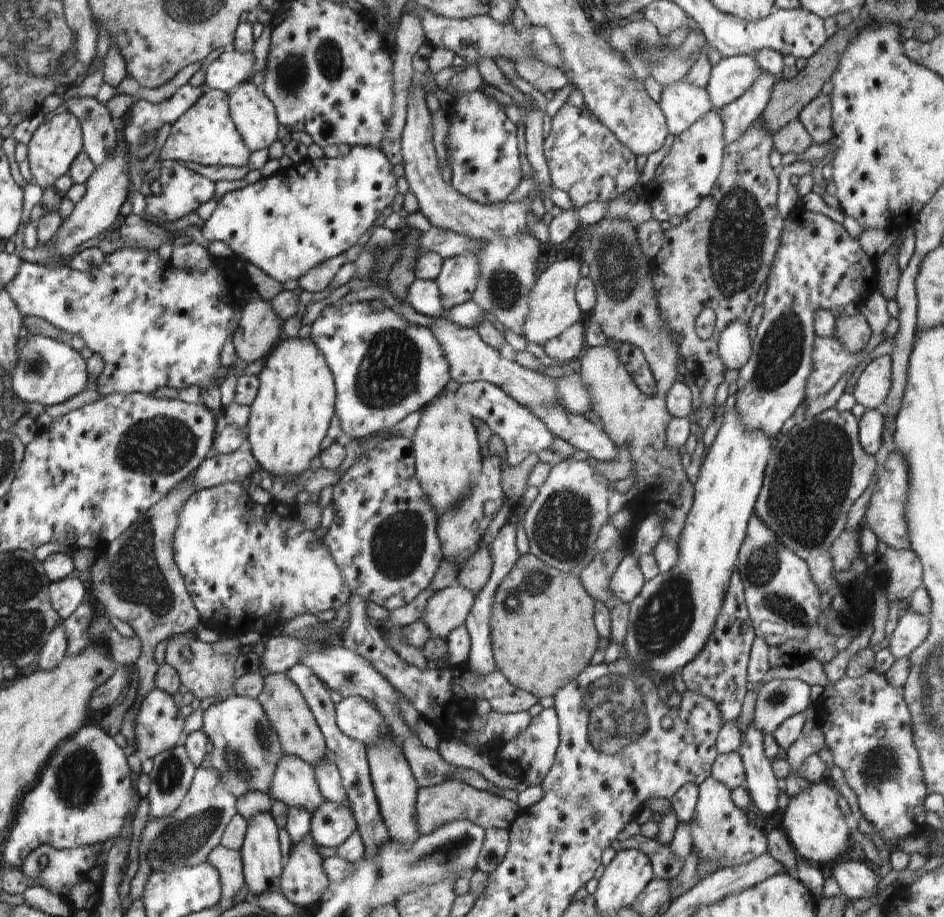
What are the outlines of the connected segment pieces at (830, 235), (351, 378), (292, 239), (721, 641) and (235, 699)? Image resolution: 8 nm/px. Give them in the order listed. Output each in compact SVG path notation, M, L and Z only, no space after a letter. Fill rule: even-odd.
M798 202L797 206L790 212L789 216L784 219L784 229L781 235L781 242L778 251L776 252L776 256L774 261L772 262L772 267L769 271L769 276L767 278L768 281L768 290L766 290L766 297L764 298L763 303L763 318L758 326L755 335L752 337L752 348L751 348L751 356L748 362L746 362L745 366L742 366L740 369L740 375L738 380L735 382L735 386L732 388L733 391L736 392L736 401L733 406L736 408L736 412L738 412L738 416L742 418L742 424L746 426L746 428L750 428L750 430L760 430L760 432L764 432L768 438L774 438L780 430L782 430L783 424L786 420L789 420L794 415L794 410L802 404L802 402L806 399L806 384L808 384L808 380L810 380L810 374L814 370L814 340L816 340L816 332L814 332L814 314L818 310L826 310L831 311L832 309L836 309L836 312L843 313L844 307L850 302L854 303L863 303L874 294L874 292L879 290L879 266L878 261L866 254L864 250L862 250L862 244L858 242L858 237L851 236L848 233L848 230L842 225L834 222L828 216L824 216L824 214L816 214L816 212L808 211L804 202Z
M370 301L324 308L312 324L309 339L324 356L332 372L336 390L335 413L340 420L342 434L352 439L364 439L384 428L391 428L413 412L422 410L440 396L452 378L446 352L430 328L408 322L404 316L387 307L383 312L374 311Z
M366 146L351 147L342 158L308 159L280 169L272 176L262 177L255 184L224 194L210 219L200 223L202 236L230 246L240 261L252 262L268 276L288 286L318 267L322 262L345 253L356 245L383 210L393 204L397 194L397 179L392 174L390 160L379 150Z
M735 567L710 638L706 640L698 656L681 670L687 691L694 690L714 700L714 706L720 710L724 724L738 721L740 717L742 704L748 692L748 664L755 638L754 626L746 607L744 584L740 580L738 568Z
M235 695L214 702L203 715L201 730L204 730L214 748L210 754L212 769L227 780L231 794L236 799L252 791L268 795L270 782L284 756L284 750L262 704L257 699Z

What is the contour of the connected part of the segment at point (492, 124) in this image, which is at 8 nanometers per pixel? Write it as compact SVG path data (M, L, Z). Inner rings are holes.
M484 87L455 99L454 114L450 116L446 136L452 186L469 200L484 205L504 203L523 178L517 124L508 119L502 105L484 94Z

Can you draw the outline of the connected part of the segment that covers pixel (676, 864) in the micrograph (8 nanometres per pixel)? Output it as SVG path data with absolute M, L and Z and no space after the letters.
M637 835L620 842L623 850L640 850L649 860L655 877L671 880L680 874L685 860L679 860L670 850L669 845L663 845L656 840L649 840L646 836Z

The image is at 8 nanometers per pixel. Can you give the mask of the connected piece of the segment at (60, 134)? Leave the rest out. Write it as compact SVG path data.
M69 111L56 114L52 120L44 122L38 126L34 136L28 144L28 161L30 161L30 171L37 186L43 190L53 187L58 179L69 173L70 168L77 161L77 157L82 153L82 132L80 132L81 122Z

